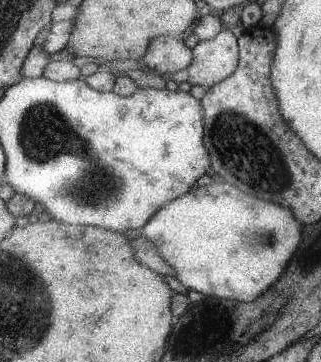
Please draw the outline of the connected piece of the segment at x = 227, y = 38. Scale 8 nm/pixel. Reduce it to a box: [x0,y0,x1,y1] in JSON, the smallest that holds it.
[165,28,241,89]

